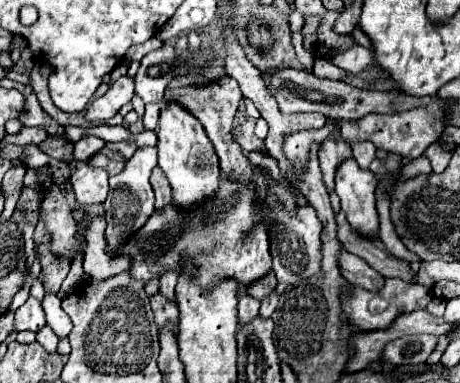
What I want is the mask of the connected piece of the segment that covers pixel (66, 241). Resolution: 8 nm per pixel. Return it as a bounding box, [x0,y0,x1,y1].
[40,184,104,258]

